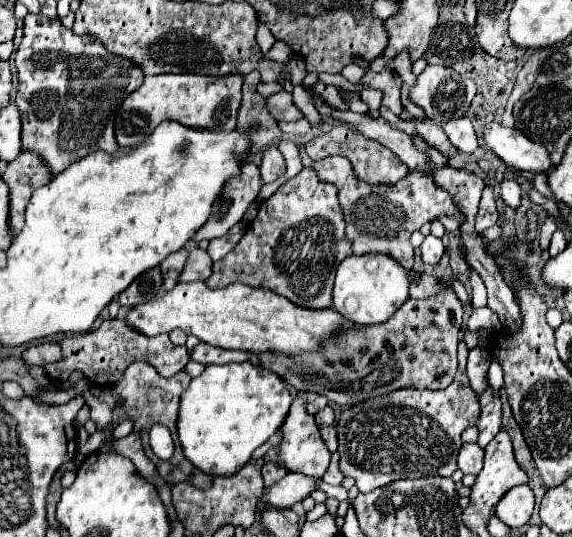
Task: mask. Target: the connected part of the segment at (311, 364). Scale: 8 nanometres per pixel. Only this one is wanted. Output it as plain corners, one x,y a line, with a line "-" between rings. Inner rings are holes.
454,290
440,292
426,300
406,300
394,316
378,326
350,328
336,342
326,346
326,352
308,356
278,356
250,354
226,348
198,344
190,352
190,360
202,364
228,364
250,360
256,366
268,368
284,378
286,384
300,392
318,392
328,396
338,406
354,406
358,402
382,396
398,388
446,388
456,374
456,346
462,324
462,304

